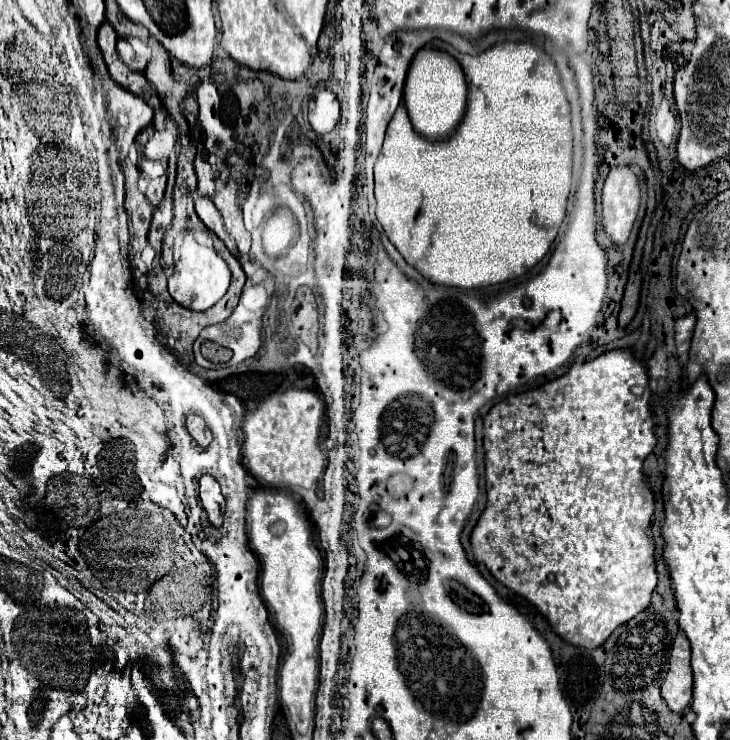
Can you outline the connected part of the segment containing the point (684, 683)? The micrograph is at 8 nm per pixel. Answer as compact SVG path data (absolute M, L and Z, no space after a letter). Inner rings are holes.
M678 634L670 654L670 670L660 686L662 700L672 712L682 712L692 700L692 670L690 670L690 642L686 634Z

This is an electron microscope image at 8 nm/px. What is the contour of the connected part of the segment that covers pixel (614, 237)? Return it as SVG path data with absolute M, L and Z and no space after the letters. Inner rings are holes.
M628 166L614 168L602 188L602 226L616 246L624 246L640 206L638 180Z

